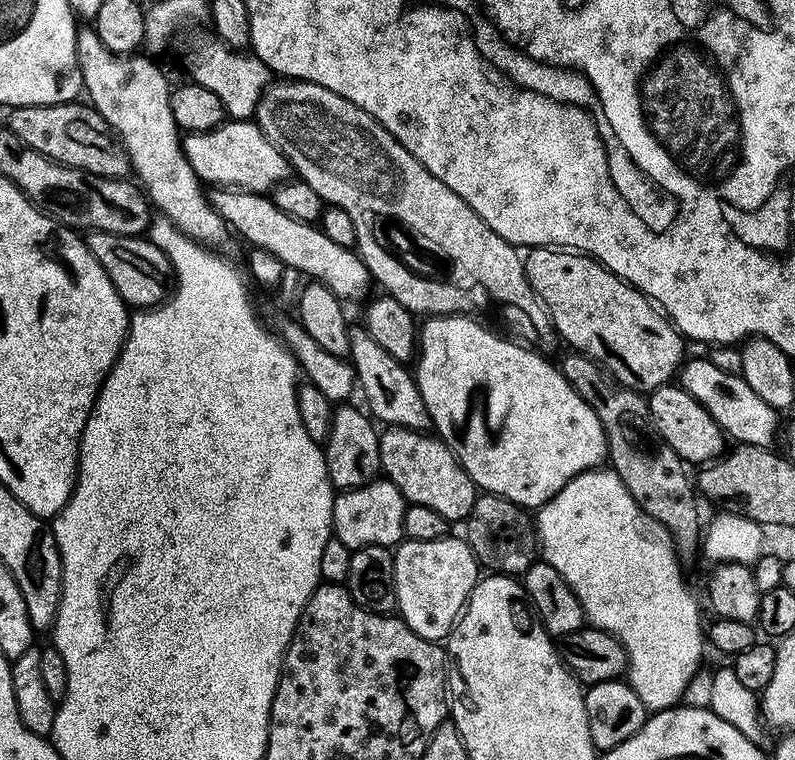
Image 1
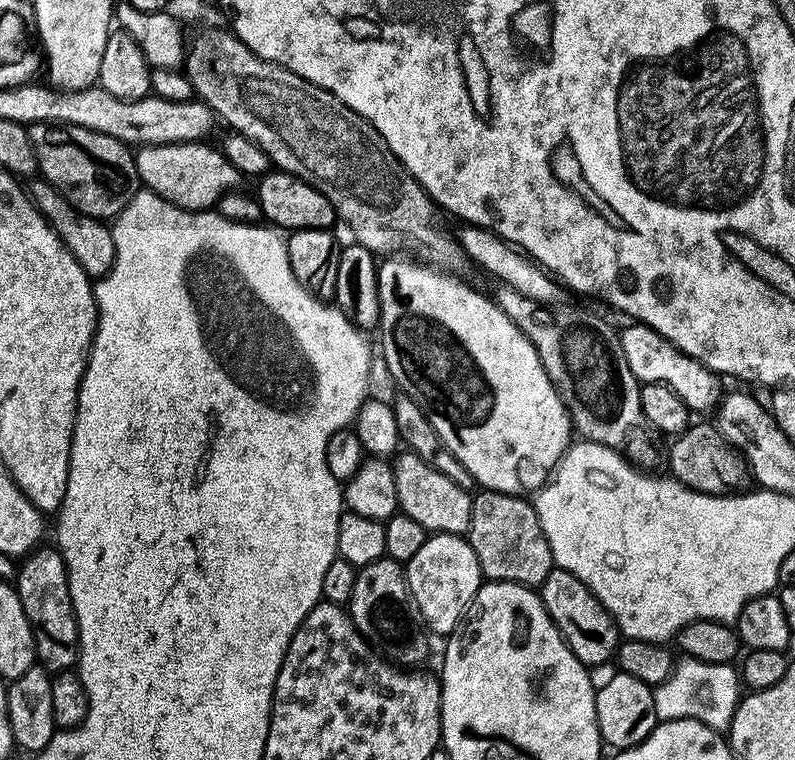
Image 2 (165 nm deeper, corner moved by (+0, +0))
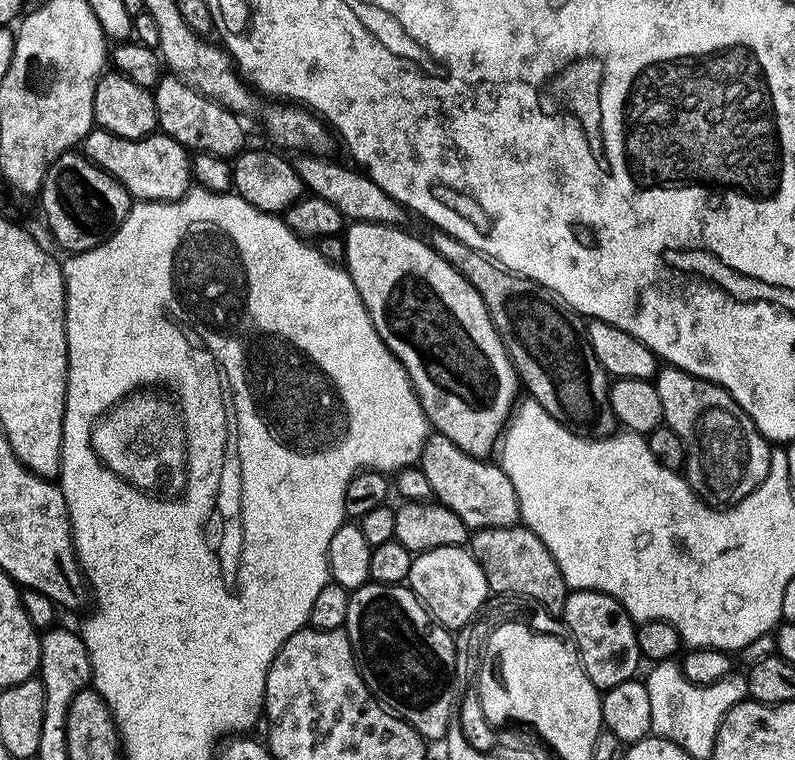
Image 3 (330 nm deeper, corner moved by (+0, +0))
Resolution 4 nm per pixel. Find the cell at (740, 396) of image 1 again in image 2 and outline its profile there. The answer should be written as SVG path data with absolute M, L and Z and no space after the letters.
M639 322L629 323L625 332L619 333L622 354L626 358L626 366L630 366L630 374L641 384L665 384L682 398L689 413L711 413L719 405L722 399L720 392L721 377L712 369L698 362L690 354L686 354L680 348L675 348L665 336L658 334L650 326Z

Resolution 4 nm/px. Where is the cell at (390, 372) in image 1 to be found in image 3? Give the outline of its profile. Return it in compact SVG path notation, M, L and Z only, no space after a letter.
M432 430L422 446L418 466L422 474L426 474L426 482L430 482L432 496L450 510L454 510L454 514L462 518L469 530L511 528L520 520L520 492L516 488L517 481L512 481L498 465L488 463L492 462L484 458L474 459L469 452L454 446L450 438Z

